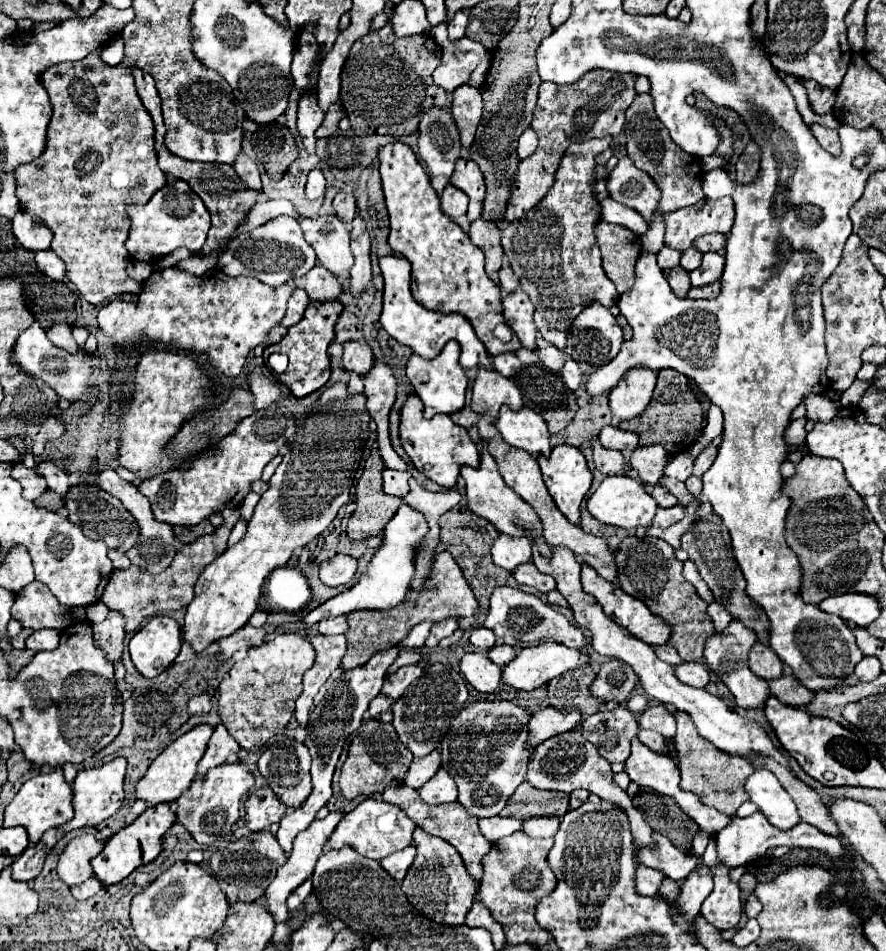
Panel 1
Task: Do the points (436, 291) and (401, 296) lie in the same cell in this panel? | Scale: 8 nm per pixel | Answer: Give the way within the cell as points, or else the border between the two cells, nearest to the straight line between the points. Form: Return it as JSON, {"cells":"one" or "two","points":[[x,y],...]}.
{"cells":"two","points":[[403,256],[409,260],[412,267],[412,285],[410,290],[415,301],[433,311],[440,311],[446,314],[462,313],[467,317]]}

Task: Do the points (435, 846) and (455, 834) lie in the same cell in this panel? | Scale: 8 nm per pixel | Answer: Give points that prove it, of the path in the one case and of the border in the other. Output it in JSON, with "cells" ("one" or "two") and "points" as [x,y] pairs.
{"cells":"two","points":[[418,826],[429,833],[429,835],[442,837],[453,845],[457,853],[462,857],[467,873],[478,882]]}

